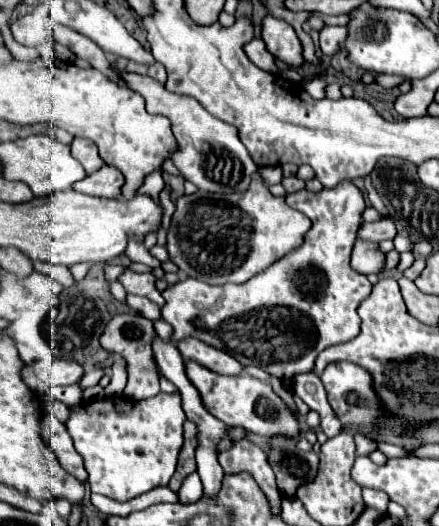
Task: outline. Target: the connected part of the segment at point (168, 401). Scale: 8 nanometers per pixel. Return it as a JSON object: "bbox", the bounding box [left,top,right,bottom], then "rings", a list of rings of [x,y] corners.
{"bbox":[67,392,185,502],"rings":[[[159,392],[149,400],[129,402],[123,396],[103,398],[85,402],[85,406],[71,406],[71,418],[67,422],[69,436],[73,438],[75,450],[83,456],[85,470],[89,474],[89,486],[93,494],[109,496],[117,502],[127,502],[139,494],[145,494],[157,486],[167,486],[175,468],[177,458],[183,446],[183,422],[185,412],[181,406],[179,392],[165,394]]]}

